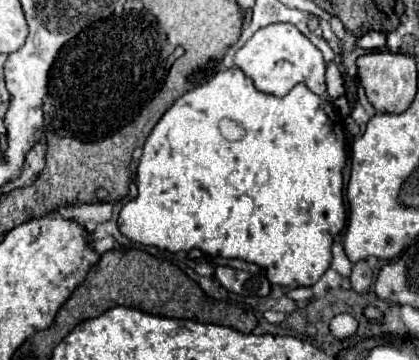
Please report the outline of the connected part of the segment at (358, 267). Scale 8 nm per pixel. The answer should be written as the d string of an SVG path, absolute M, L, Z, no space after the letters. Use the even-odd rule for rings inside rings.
M361 260L361 262L357 262L357 264L353 266L353 272L351 272L349 280L351 280L351 286L353 286L353 290L355 290L357 294L365 294L365 292L369 290L369 286L371 286L371 282L373 282L373 272L371 272L371 268L367 266L365 260Z

